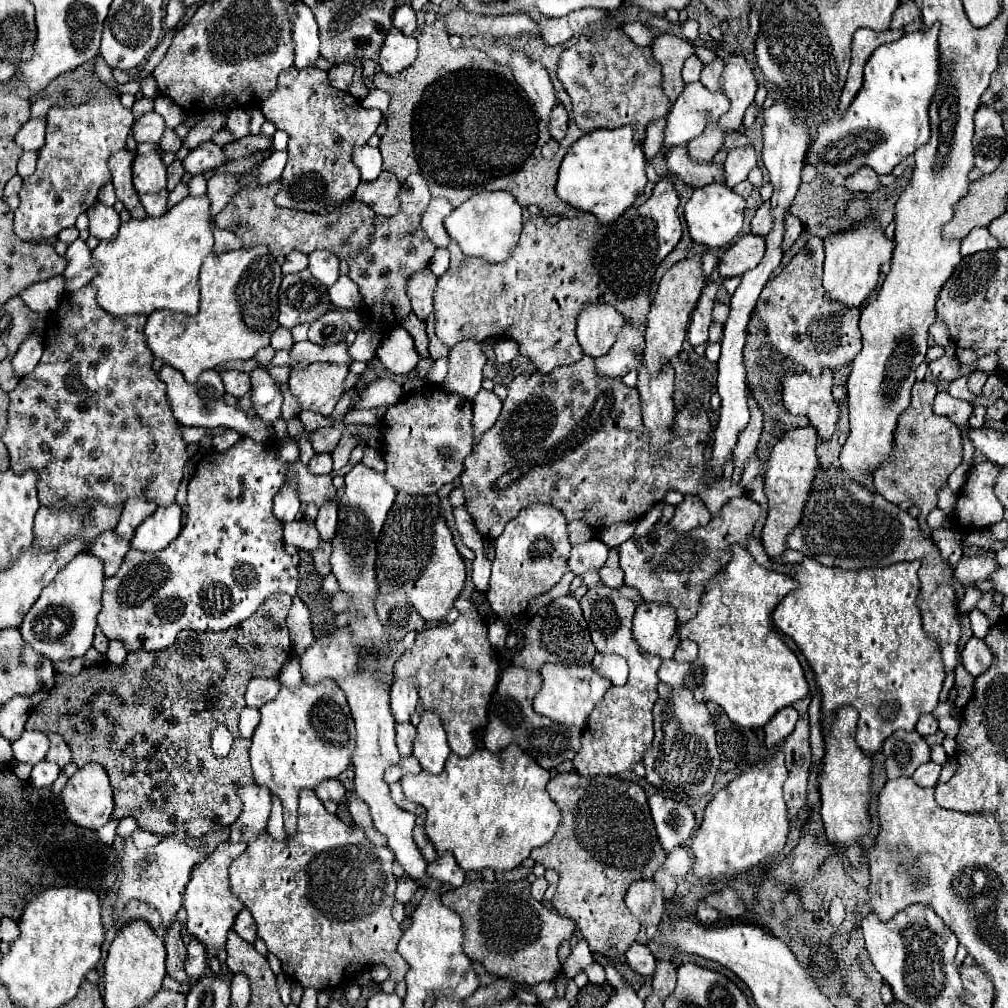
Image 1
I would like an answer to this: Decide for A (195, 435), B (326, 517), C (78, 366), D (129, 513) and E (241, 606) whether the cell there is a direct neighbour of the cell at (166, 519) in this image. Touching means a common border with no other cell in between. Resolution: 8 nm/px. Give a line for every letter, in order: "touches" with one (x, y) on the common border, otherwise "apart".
A: apart
B: apart
C: touches (166, 504)
D: touches (142, 521)
E: touches (159, 549)

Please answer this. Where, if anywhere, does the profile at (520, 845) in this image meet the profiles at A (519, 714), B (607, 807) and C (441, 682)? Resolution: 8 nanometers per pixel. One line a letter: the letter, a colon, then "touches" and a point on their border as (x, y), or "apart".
A: touches (521, 748)
B: touches (558, 822)
C: touches (467, 755)

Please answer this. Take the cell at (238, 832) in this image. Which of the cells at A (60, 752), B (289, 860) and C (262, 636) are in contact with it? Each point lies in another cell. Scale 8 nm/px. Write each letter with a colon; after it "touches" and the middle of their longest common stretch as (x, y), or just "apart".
A: apart
B: touches (256, 836)
C: touches (240, 801)

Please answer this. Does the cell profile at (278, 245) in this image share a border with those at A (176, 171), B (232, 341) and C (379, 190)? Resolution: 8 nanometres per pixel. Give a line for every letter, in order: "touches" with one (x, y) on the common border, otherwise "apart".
A: apart
B: touches (263, 244)
C: touches (366, 205)

